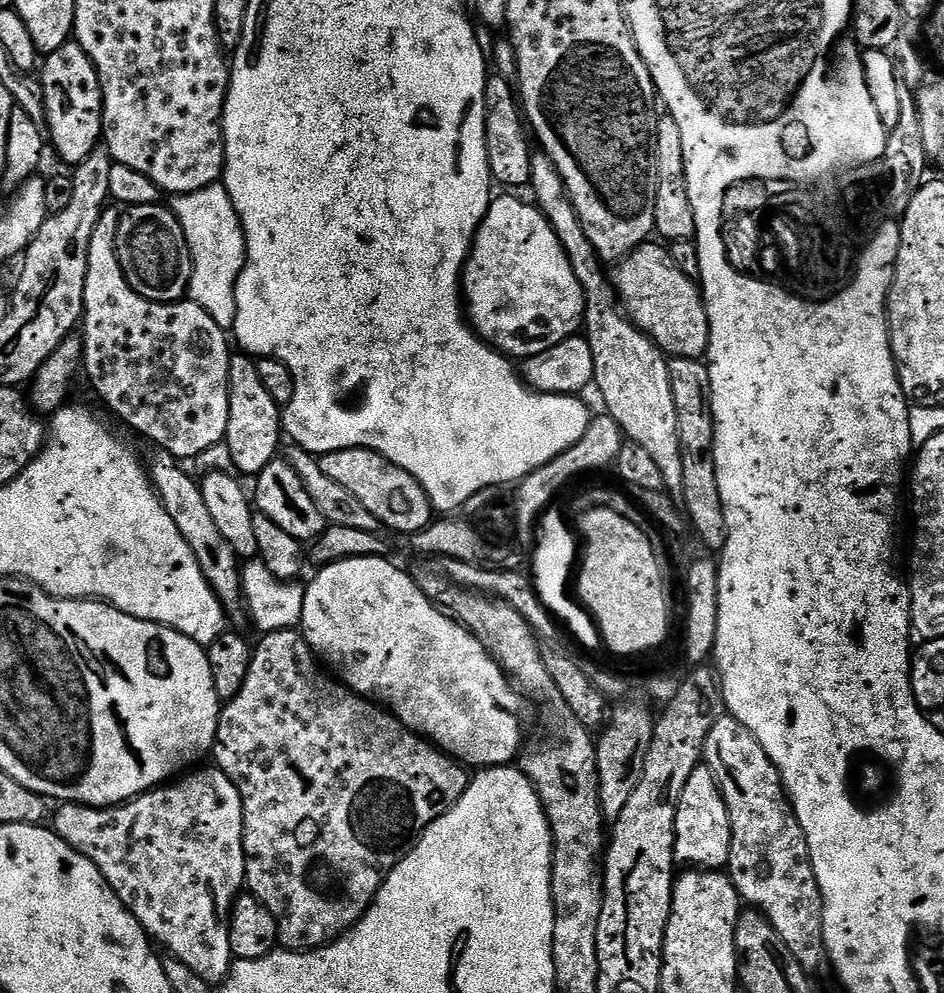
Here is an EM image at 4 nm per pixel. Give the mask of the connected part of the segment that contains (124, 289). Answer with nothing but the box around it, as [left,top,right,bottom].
[82,206,230,462]

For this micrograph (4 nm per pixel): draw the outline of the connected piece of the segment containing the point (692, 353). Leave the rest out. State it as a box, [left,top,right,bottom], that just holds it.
[611,242,710,357]

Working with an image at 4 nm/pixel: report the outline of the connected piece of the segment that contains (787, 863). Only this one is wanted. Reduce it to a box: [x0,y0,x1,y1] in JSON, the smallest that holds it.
[703,714,825,974]

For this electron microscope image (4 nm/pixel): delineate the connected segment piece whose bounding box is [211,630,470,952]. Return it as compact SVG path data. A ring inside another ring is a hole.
M299 631L270 632L259 638L260 645L255 645L242 690L221 707L216 743L212 745L211 755L216 756L215 767L225 772L234 782L244 803L244 878L247 891L258 902L262 902L262 906L266 906L266 910L270 910L276 920L279 947L289 952L306 952L340 939L364 917L365 910L372 905L378 890L383 886L384 879L391 874L394 866L398 866L400 859L412 850L412 845L420 839L420 835L438 817L449 812L458 798L462 798L468 789L470 776L464 773L467 772L465 765L441 752L425 737L417 736L379 703L352 692L335 675L325 671L316 653Z

